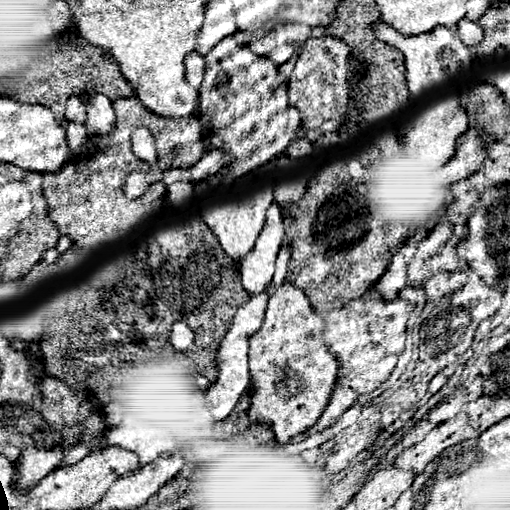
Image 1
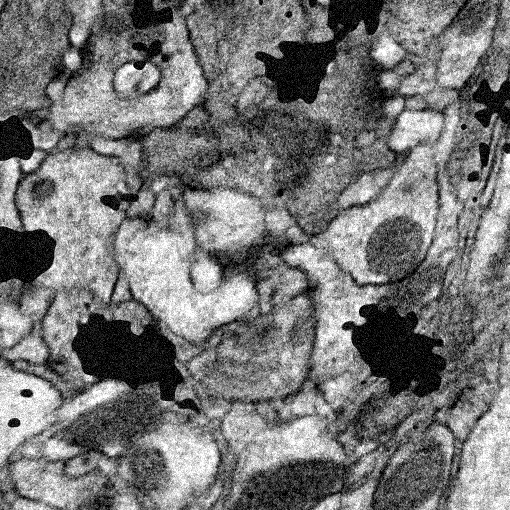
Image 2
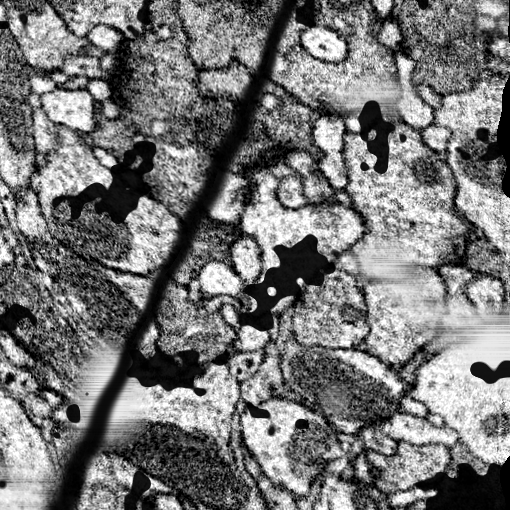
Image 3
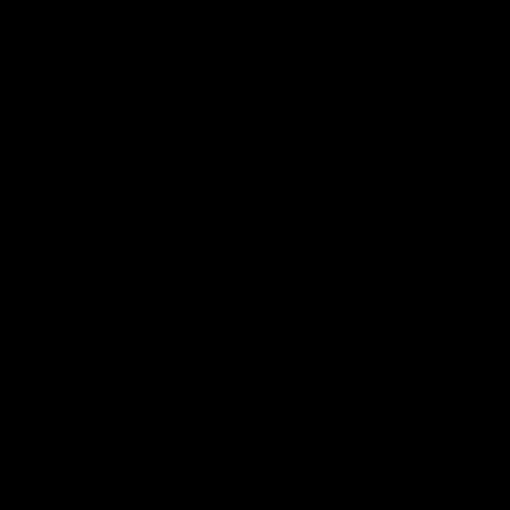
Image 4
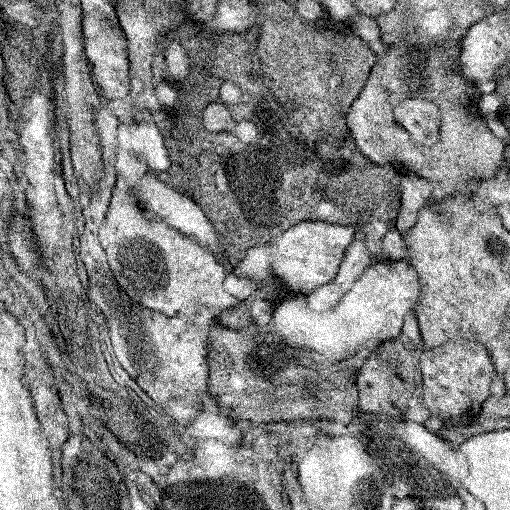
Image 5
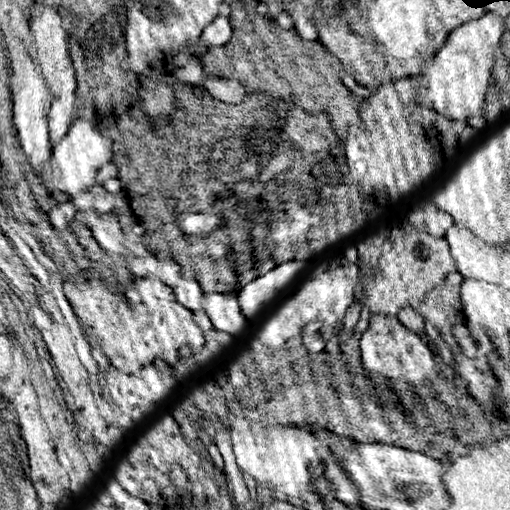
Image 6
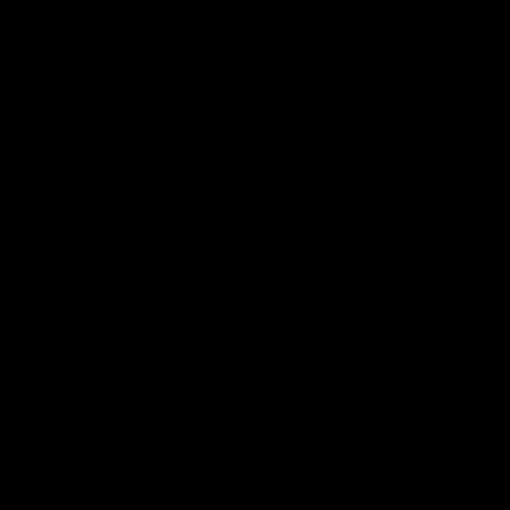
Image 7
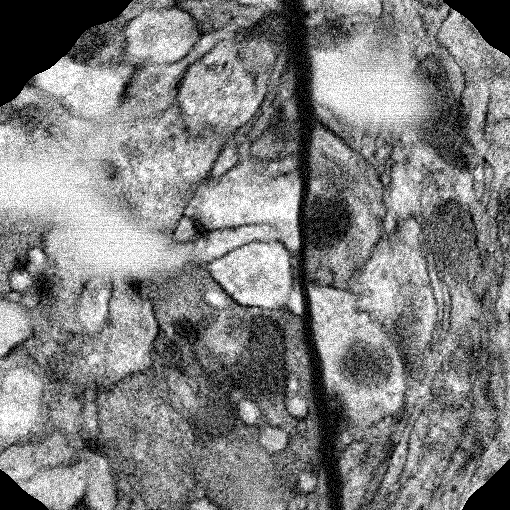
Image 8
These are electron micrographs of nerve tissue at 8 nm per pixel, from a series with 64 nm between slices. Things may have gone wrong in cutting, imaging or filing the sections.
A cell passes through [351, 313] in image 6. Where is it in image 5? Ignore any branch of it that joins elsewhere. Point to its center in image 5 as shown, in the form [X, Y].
[410, 332]

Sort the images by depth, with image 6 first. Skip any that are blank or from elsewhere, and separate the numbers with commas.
6, 1, 8, 5, 2, 3

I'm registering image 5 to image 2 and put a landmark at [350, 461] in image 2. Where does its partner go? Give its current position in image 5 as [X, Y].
[159, 480]

